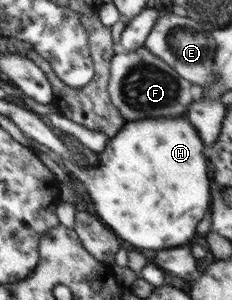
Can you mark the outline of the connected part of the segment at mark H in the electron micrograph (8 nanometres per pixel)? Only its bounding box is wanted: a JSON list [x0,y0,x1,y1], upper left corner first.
[61,116,210,251]

